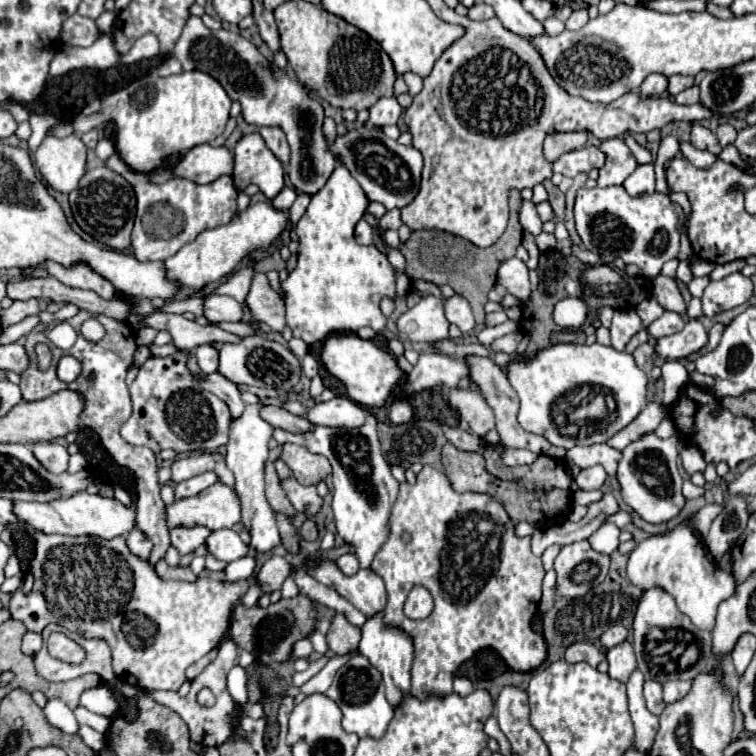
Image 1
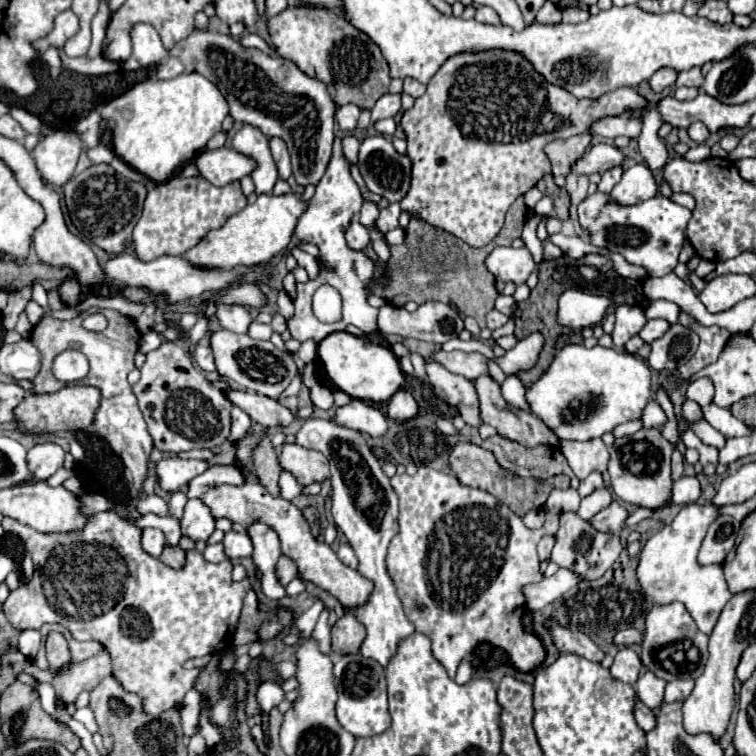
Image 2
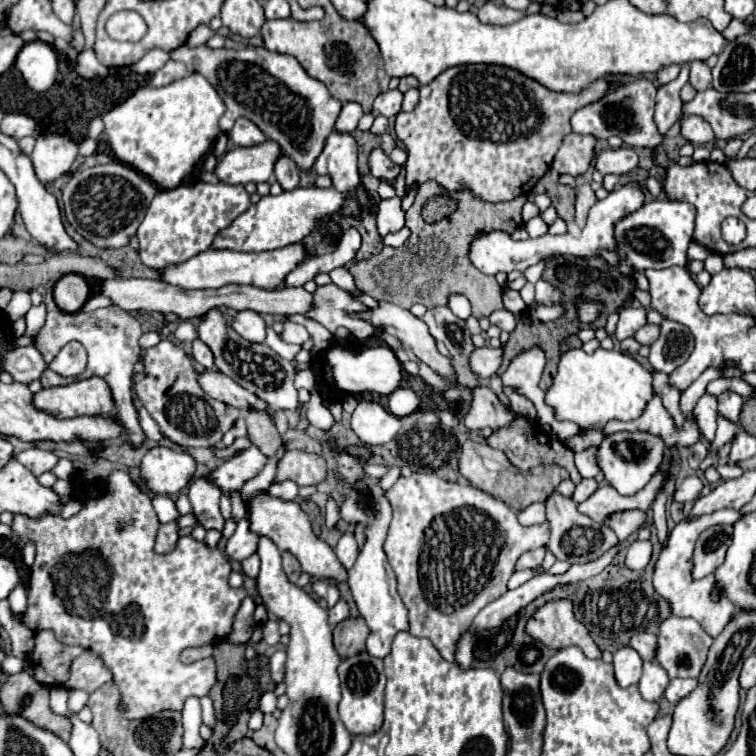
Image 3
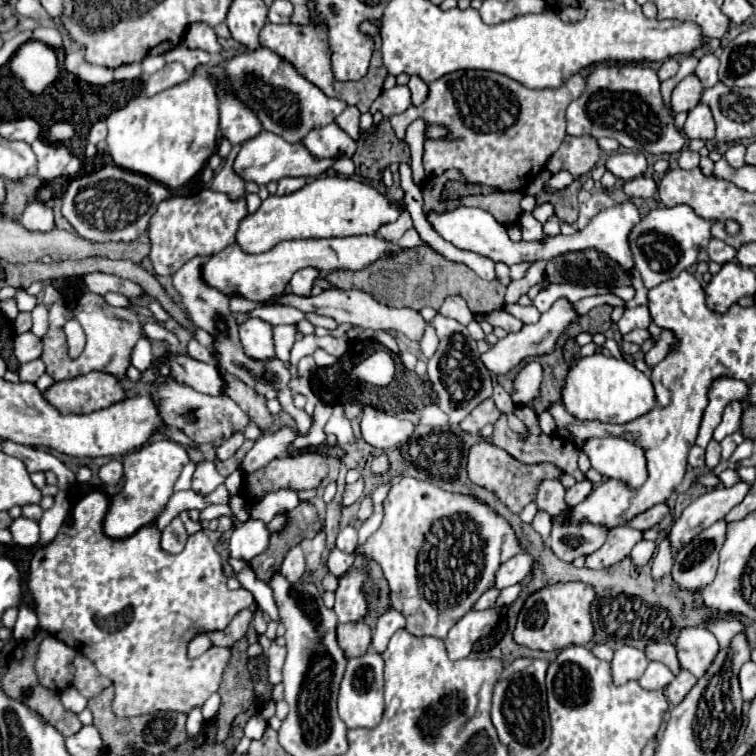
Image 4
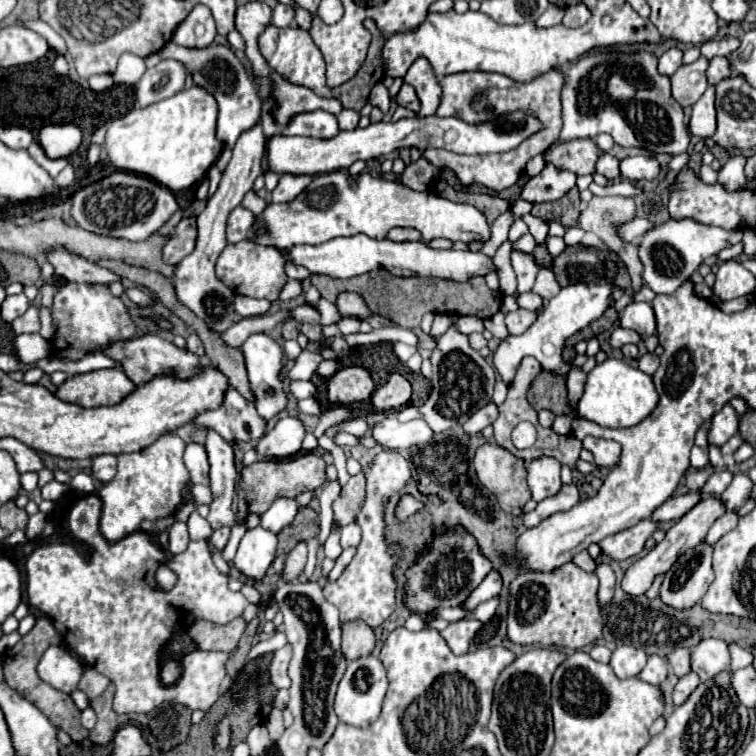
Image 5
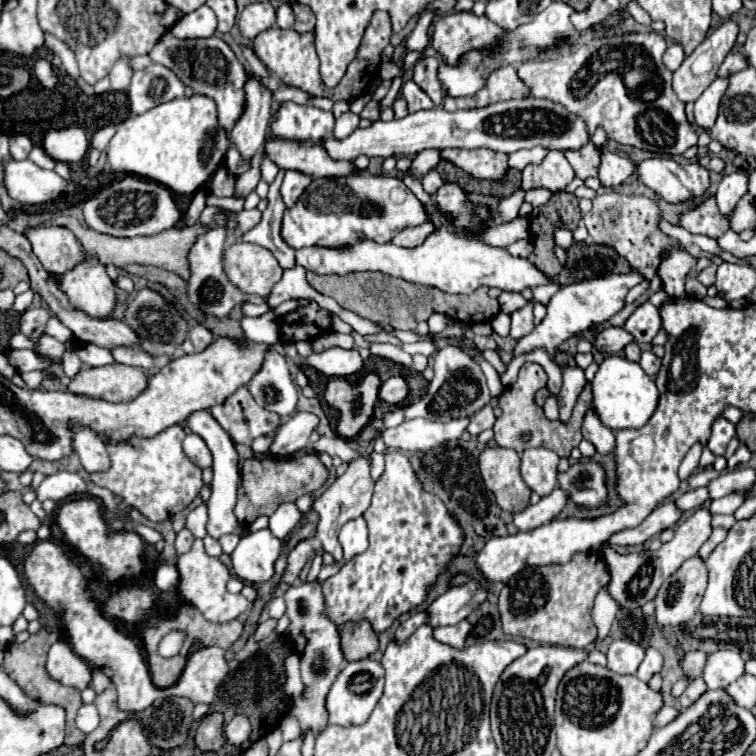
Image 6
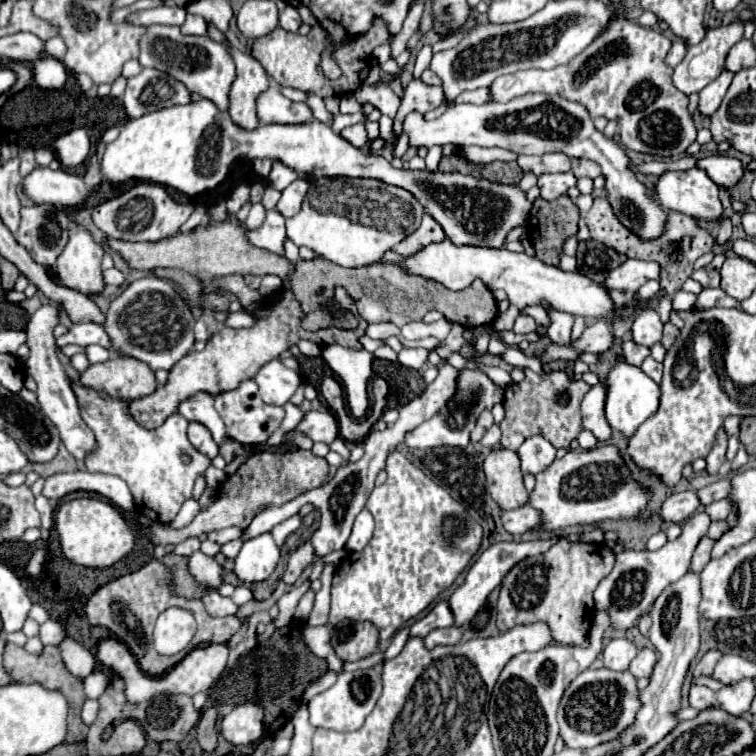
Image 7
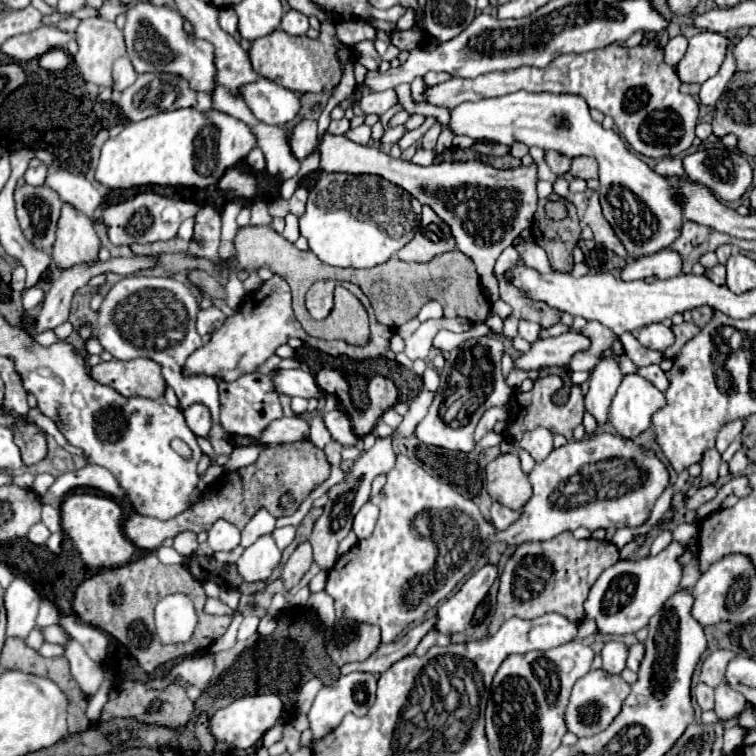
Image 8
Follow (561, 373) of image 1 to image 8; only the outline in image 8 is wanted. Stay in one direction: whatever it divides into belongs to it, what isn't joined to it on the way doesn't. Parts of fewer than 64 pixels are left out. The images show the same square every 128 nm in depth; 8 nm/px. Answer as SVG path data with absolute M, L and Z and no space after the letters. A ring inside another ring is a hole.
M628 374L612 398L608 420L624 438L634 438L650 426L650 418L666 404L664 394L640 374Z

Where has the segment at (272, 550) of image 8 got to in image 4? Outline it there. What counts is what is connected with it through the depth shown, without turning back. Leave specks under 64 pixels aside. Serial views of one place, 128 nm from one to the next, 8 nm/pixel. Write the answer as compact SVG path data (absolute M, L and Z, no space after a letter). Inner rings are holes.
M250 518L244 526L234 528L230 538L230 556L240 560L252 560L254 556L262 554L268 546L270 532L262 520Z

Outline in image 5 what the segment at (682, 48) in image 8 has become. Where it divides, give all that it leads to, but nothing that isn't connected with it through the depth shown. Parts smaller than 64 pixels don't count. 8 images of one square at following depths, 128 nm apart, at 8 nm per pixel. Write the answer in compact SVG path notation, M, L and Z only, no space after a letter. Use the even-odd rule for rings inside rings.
M670 48L662 54L660 64L658 64L658 72L664 76L672 76L680 68L680 64L682 64L682 50Z

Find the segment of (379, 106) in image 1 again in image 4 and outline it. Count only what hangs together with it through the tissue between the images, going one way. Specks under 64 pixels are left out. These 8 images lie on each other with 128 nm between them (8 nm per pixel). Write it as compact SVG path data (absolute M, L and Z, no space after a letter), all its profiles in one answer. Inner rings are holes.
M394 86L392 90L384 90L370 107L370 113L382 112L384 116L396 116L410 108L410 90L408 86Z

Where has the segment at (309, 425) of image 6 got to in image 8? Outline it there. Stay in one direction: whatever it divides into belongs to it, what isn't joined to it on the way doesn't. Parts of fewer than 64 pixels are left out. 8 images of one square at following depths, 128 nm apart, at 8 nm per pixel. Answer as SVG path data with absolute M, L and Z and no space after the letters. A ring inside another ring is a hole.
M342 410L326 412L322 418L324 418L324 424L326 424L326 428L330 430L330 434L332 434L332 438L336 442L340 442L342 446L354 446L354 444L358 444L360 438L354 436L352 426L350 426L350 418Z

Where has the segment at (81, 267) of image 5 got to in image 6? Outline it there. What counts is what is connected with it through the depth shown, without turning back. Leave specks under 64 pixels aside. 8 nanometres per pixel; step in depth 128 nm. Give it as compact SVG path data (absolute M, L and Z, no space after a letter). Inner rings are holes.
M36 226L30 228L28 240L32 242L34 254L50 274L64 276L84 262L84 252L70 230L58 226Z

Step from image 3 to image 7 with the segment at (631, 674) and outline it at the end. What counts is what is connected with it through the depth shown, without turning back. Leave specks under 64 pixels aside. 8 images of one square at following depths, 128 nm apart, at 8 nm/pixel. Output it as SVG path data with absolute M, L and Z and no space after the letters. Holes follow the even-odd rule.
M616 638L610 640L610 644L604 648L602 652L602 660L604 666L616 672L624 672L628 670L630 662L638 656L638 648L628 640L628 638Z

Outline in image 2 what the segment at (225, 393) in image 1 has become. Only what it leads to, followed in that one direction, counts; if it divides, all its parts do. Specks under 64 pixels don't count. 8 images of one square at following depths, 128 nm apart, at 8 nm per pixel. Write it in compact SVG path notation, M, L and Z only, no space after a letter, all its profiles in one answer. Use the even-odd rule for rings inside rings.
M234 406L232 408L232 436L230 436L230 440L232 442L240 440L240 436L244 436L244 432L248 428L250 428L250 416L244 410L240 410L238 406Z

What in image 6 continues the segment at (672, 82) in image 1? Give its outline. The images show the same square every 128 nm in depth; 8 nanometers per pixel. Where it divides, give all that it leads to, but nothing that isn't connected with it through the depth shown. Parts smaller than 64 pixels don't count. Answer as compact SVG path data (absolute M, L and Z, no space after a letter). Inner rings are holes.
M738 52L738 54L728 54L728 56L724 58L724 62L720 64L720 68L718 68L718 76L728 78L730 74L744 70L746 66L748 66L748 62L746 62L746 56L744 56L742 52Z

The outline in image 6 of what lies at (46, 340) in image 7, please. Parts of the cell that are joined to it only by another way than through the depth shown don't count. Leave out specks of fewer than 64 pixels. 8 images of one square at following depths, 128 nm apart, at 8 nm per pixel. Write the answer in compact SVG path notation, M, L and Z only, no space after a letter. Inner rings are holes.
M28 308L20 316L20 332L36 340L40 334L44 334L44 324L50 318L50 312L46 308ZM74 428L74 450L84 470L108 470L110 456L104 442L88 428Z

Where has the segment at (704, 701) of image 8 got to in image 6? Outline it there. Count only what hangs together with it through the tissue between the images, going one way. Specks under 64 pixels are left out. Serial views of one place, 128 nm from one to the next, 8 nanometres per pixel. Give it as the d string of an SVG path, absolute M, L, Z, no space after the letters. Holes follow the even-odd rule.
M702 678L690 680L688 688L686 688L686 690L682 692L682 696L680 696L680 706L682 706L682 708L688 708L688 706L690 706L692 702L696 702L704 692L706 692L706 684L704 684Z

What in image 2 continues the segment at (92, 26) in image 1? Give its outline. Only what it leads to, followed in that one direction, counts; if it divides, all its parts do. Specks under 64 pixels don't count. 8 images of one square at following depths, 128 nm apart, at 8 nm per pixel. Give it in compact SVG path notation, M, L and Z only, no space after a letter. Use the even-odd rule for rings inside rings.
M66 10L62 12L56 22L54 22L54 30L46 36L46 38L40 38L36 40L36 50L46 50L48 46L54 46L54 48L62 48L66 44L66 40L70 40L76 32L80 30L80 22L78 22L78 16L72 12L72 10Z

